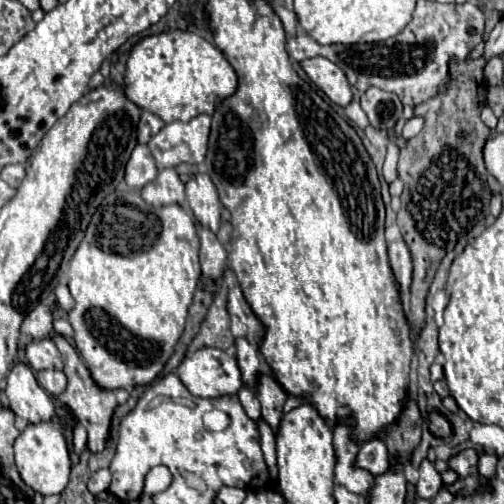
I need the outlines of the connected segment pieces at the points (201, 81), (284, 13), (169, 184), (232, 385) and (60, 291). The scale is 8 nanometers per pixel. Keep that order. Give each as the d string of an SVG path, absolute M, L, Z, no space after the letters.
M172 30L172 32L144 36L132 46L128 60L126 60L126 74L124 74L126 98L132 100L138 108L160 116L166 124L174 120L188 122L190 118L198 114L212 114L216 104L232 96L236 88L238 88L238 76L234 68L230 66L230 62L224 58L224 54L212 42L188 30Z
M273 6L273 9L284 26L287 26L290 23L290 29L284 29L287 34L287 37L294 37L296 35L295 14L283 6Z
M166 168L158 172L156 180L150 182L140 190L142 198L152 206L166 206L166 204L182 204L186 200L184 184L180 182L174 168Z
M210 346L198 348L194 354L186 356L176 368L176 374L184 386L200 398L236 394L244 386L236 358Z
M60 284L60 286L56 288L56 298L58 298L58 304L60 304L66 312L70 312L70 310L74 308L74 300L72 300L70 290L68 290L66 284Z

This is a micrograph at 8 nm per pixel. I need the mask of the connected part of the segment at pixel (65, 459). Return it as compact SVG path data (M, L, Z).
M52 416L48 422L28 424L26 430L14 442L14 456L22 480L42 496L60 494L70 482L72 462L70 462L68 442L64 438L64 424L60 416Z

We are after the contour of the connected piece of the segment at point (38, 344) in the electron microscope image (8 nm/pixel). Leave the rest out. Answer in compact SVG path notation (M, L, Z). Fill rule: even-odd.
M42 338L42 340L32 340L26 348L26 358L28 364L34 370L62 370L62 356L58 354L58 348L54 346L52 338Z

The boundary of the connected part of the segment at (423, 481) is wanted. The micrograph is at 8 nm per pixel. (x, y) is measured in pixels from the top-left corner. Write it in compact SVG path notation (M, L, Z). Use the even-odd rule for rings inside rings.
M422 460L420 468L418 468L418 482L416 482L416 492L420 498L426 498L426 500L432 500L438 490L442 488L442 476L436 472L436 468L432 466L430 460Z

